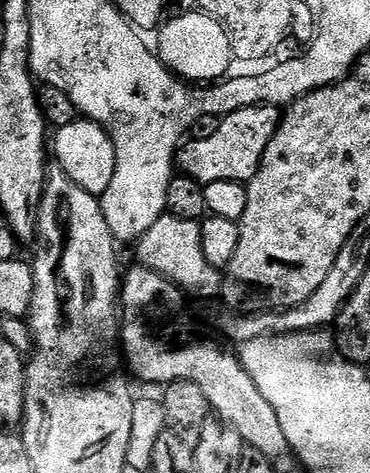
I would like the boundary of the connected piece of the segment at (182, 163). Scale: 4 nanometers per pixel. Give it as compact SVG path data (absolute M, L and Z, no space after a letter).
M251 106L235 110L233 114L226 114L220 118L220 127L214 136L207 140L192 138L185 141L178 151L179 173L204 183L205 186L214 184L215 181L236 181L246 184L257 172L262 164L262 158L270 140L274 140L274 132L278 132L282 110L279 106Z

